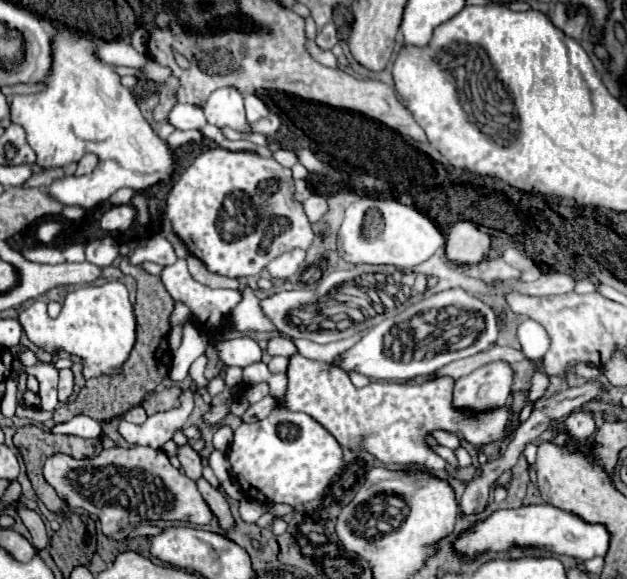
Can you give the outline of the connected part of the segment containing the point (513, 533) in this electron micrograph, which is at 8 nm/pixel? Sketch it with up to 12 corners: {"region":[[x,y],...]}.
{"region":[[554,505],[500,509],[454,541],[474,557],[542,545],[586,561],[606,555],[602,523]]}

